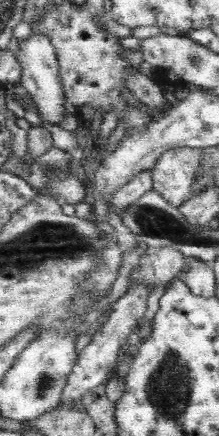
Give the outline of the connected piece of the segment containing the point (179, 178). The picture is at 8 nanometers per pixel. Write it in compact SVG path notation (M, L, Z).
M177 147L161 154L152 172L152 189L158 191L173 205L183 205L191 197L191 185L197 173L202 169L202 148Z

